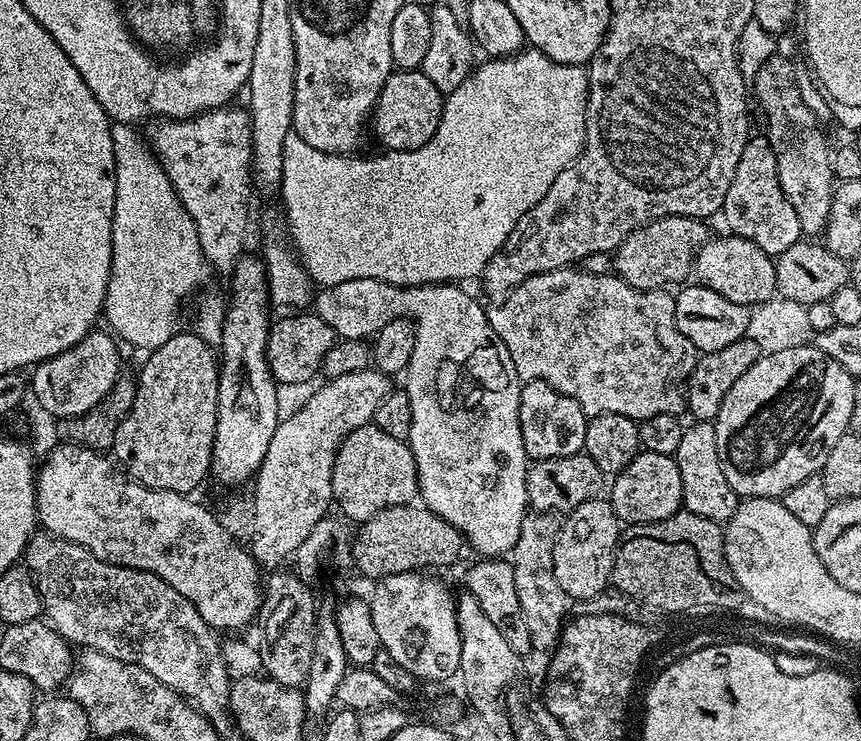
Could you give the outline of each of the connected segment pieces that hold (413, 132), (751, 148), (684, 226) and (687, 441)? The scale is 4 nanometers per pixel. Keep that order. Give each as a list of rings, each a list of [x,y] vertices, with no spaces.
[[[423,70],[415,72],[393,71],[382,86],[382,94],[378,94],[378,102],[372,108],[370,132],[373,132],[385,145],[385,149],[402,152],[418,146],[426,146],[430,138],[434,138],[434,130],[438,130],[438,122],[442,118],[442,110],[446,96],[426,78]]]
[[[753,135],[742,150],[738,170],[734,170],[734,182],[730,182],[730,190],[726,190],[723,216],[731,235],[754,242],[754,246],[773,258],[781,256],[802,239],[798,214],[794,214],[794,206],[790,206],[786,194],[782,194],[778,162],[774,150],[768,145],[767,135]]]
[[[667,216],[643,224],[616,248],[615,275],[630,286],[645,290],[664,290],[672,286],[668,284],[679,285],[687,281],[693,275],[698,250],[710,238],[710,232],[704,224],[707,223],[695,216]]]
[[[711,420],[689,423],[682,434],[682,442],[678,442],[675,457],[678,474],[682,474],[683,507],[694,514],[702,514],[702,518],[710,518],[715,524],[723,525],[734,514],[738,497],[730,482],[726,482],[726,474],[722,474],[715,423]]]

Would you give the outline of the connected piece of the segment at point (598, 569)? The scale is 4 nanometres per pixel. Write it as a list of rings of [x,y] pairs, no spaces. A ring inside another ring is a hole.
[[[607,499],[582,502],[582,506],[563,517],[554,542],[554,578],[558,578],[558,586],[566,590],[569,598],[573,601],[592,600],[604,587],[609,587],[616,545],[621,539],[622,521],[612,513],[611,503]]]

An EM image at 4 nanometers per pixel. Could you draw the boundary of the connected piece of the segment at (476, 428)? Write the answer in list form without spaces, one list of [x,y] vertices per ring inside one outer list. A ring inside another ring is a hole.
[[[354,278],[350,282],[321,287],[314,296],[314,312],[315,315],[322,318],[322,322],[326,322],[326,326],[330,326],[336,331],[340,340],[367,341],[375,336],[378,330],[382,330],[382,326],[386,326],[386,322],[394,322],[395,320],[411,320],[415,324],[414,354],[410,354],[410,362],[407,366],[407,371],[412,372],[412,377],[409,378],[408,385],[406,385],[412,417],[410,418],[410,434],[406,443],[414,456],[419,499],[422,501],[423,507],[428,508],[434,514],[438,514],[446,522],[450,522],[450,526],[457,528],[464,536],[467,547],[471,551],[473,548],[474,551],[480,552],[476,554],[484,558],[504,558],[511,553],[514,542],[518,542],[522,530],[522,518],[530,508],[526,494],[526,478],[528,477],[530,461],[526,454],[526,446],[522,442],[522,426],[520,425],[522,381],[518,378],[518,370],[514,370],[514,361],[510,358],[510,350],[506,350],[502,338],[498,338],[498,334],[494,334],[494,326],[490,326],[485,305],[480,305],[474,297],[467,296],[460,288],[463,287],[452,282],[419,284],[413,288],[399,288],[396,284],[382,282],[378,278]]]

